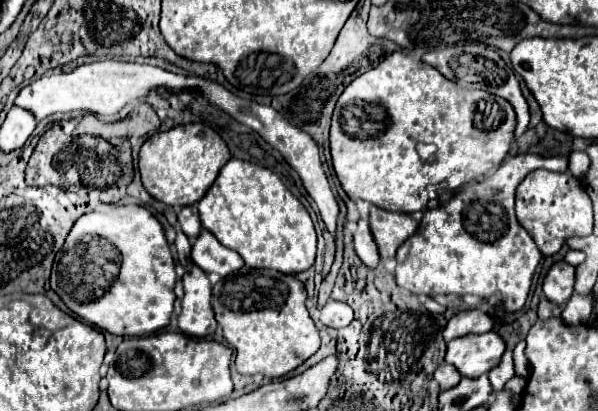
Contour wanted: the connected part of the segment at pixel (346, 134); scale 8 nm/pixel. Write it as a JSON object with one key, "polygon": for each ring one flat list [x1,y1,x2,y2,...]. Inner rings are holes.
{"polygon":[[394,52,376,68,358,76,338,98,330,128,332,164,344,192,352,200,366,200,384,210,412,214,426,210,426,204,432,198,438,198,442,192,456,190,460,184,486,174,494,166,500,166,510,152,514,128,516,114,504,98,482,90,460,88,452,80,446,80,430,64,416,62,404,52],[418,142,436,144,438,152,432,158,422,160,416,152]]}

